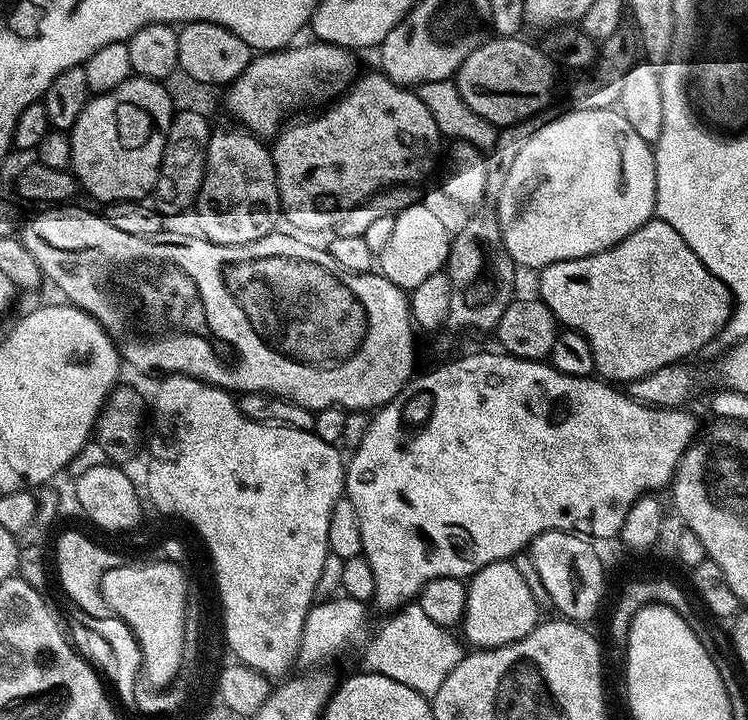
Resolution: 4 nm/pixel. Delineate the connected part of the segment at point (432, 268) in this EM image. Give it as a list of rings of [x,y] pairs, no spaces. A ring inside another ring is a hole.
[[[413,202],[409,208],[394,216],[394,231],[378,254],[378,272],[399,288],[411,290],[426,282],[430,274],[441,271],[448,263],[451,250],[450,232],[444,220],[432,208]],[[380,264],[380,268],[379,268]]]

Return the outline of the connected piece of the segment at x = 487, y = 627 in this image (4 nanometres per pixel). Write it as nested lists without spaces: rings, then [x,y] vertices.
[[[495,560],[490,566],[478,570],[468,581],[466,610],[462,621],[463,639],[473,649],[497,648],[518,642],[541,623],[542,604],[535,600],[526,581],[512,562]]]

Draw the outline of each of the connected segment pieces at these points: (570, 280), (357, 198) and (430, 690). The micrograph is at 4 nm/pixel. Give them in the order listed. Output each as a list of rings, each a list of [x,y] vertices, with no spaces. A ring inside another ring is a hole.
[[[659,218],[647,220],[641,228],[634,230],[634,234],[630,234],[625,240],[615,244],[613,248],[607,248],[598,254],[590,254],[586,258],[554,262],[550,266],[539,269],[538,276],[540,276],[539,299],[543,300],[545,306],[552,311],[557,325],[563,326],[569,332],[582,334],[582,338],[586,338],[586,342],[590,344],[590,350],[594,354],[596,372],[608,382],[618,382],[616,380],[631,382],[646,374],[654,374],[654,370],[662,370],[662,366],[687,361],[689,359],[687,356],[694,355],[699,348],[706,347],[711,340],[715,341],[726,326],[726,322],[732,317],[732,295],[728,287],[718,278],[714,278],[714,274],[710,274],[710,270],[706,270],[706,266],[702,266],[698,254],[694,254],[694,250],[690,250],[690,246],[686,246],[682,234],[678,234],[678,230],[674,230],[674,226],[670,226],[665,220]]]
[[[368,72],[365,76],[363,73],[339,99],[332,102],[337,104],[327,105],[329,108],[321,116],[312,116],[297,124],[289,123],[275,137],[276,145],[271,145],[283,219],[301,228],[296,229],[301,233],[335,229],[346,210],[389,186],[416,186],[423,176],[431,174],[436,164],[436,151],[440,148],[442,137],[434,116],[426,110],[415,91],[376,72]]]
[[[418,602],[405,604],[385,620],[388,621],[373,634],[372,641],[364,648],[363,667],[369,672],[394,678],[394,682],[402,682],[402,686],[410,686],[410,690],[418,690],[418,694],[423,696],[430,698],[438,694],[438,686],[446,682],[450,670],[454,670],[465,656],[465,645],[459,639],[456,641],[449,629],[433,622]]]

